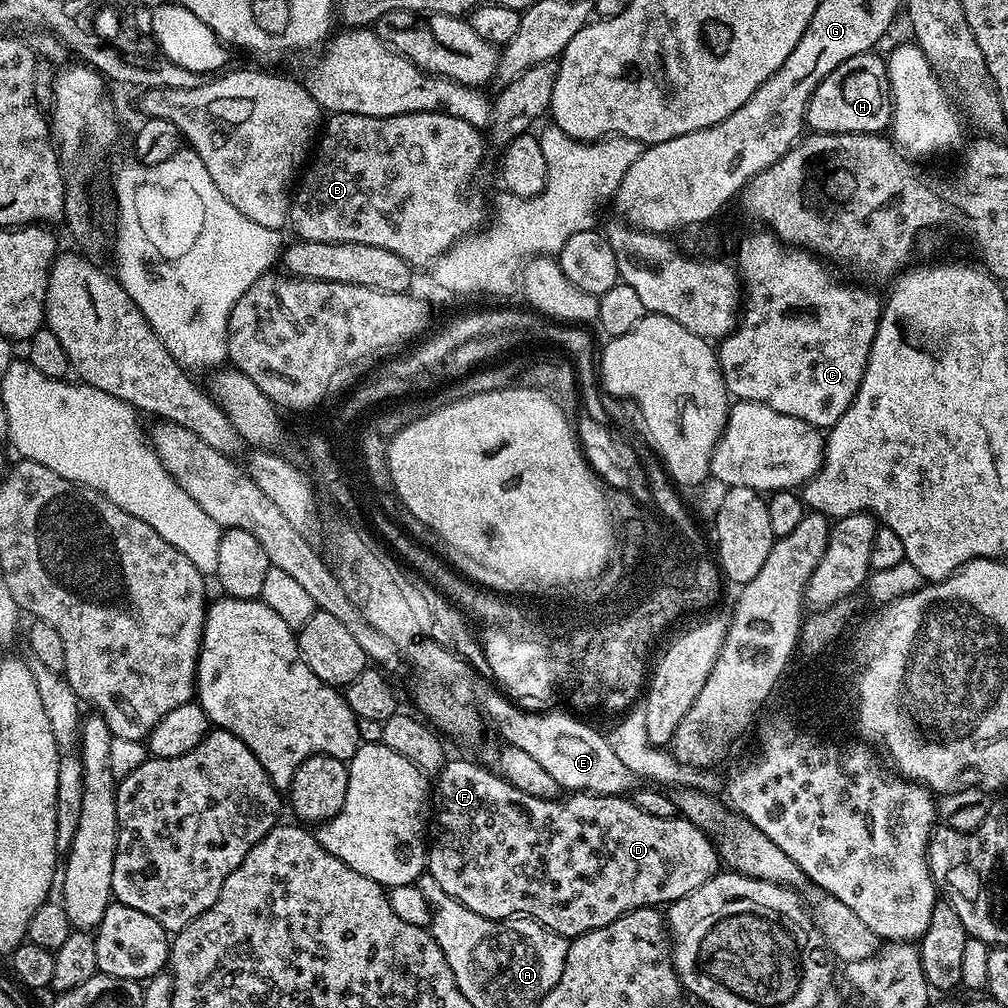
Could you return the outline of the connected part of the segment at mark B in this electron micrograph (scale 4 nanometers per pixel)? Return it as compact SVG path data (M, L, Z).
M345 112L329 115L326 120L326 127L311 153L310 163L303 169L302 175L295 185L287 223L290 228L297 232L295 235L302 240L309 240L310 242L354 242L362 246L382 246L382 250L390 250L394 254L398 254L398 258L402 258L410 266L417 266L416 264L428 266L432 260L438 258L464 236L476 232L485 223L484 196L480 193L481 185L478 182L470 182L470 178L478 178L472 173L472 168L478 166L476 162L486 160L484 144L486 146L486 140L481 129L470 126L470 122L466 122L462 118L454 118L441 112L407 112L401 116L363 116L362 114L346 114Z

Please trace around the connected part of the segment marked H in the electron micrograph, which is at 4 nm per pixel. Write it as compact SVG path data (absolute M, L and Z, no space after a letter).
M864 53L862 55L855 55L854 58L847 59L846 62L842 62L841 66L836 67L834 70L830 72L819 83L819 85L815 88L814 94L808 100L807 108L804 113L805 125L813 132L813 133L834 133L836 135L840 135L842 133L860 133L860 132L871 132L873 134L880 134L889 129L892 121L892 102L891 102L891 84L888 80L888 69L887 69L887 61L882 57L878 56L878 53Z

